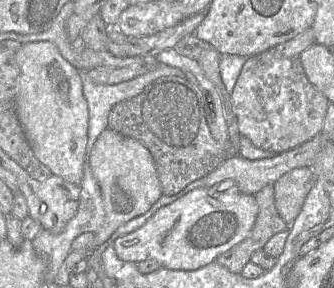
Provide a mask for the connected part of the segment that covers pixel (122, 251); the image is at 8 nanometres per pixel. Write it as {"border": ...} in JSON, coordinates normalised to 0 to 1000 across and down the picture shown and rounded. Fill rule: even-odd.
{"border":[[[644,646],[581,656],[530,698],[482,719],[410,799],[353,823],[338,861],[356,899],[416,913],[443,899],[470,906],[485,931],[584,941],[638,906],[731,833],[754,799],[775,722],[757,677],[731,674],[701,646]]]}

